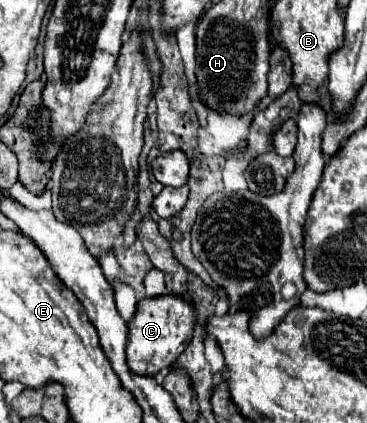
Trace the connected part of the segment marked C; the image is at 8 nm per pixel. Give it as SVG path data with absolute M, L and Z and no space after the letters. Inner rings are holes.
M174 294L140 300L134 318L128 322L126 340L128 368L132 372L138 372L138 376L156 376L160 370L170 368L192 340L194 316L196 310L192 302L186 302Z

